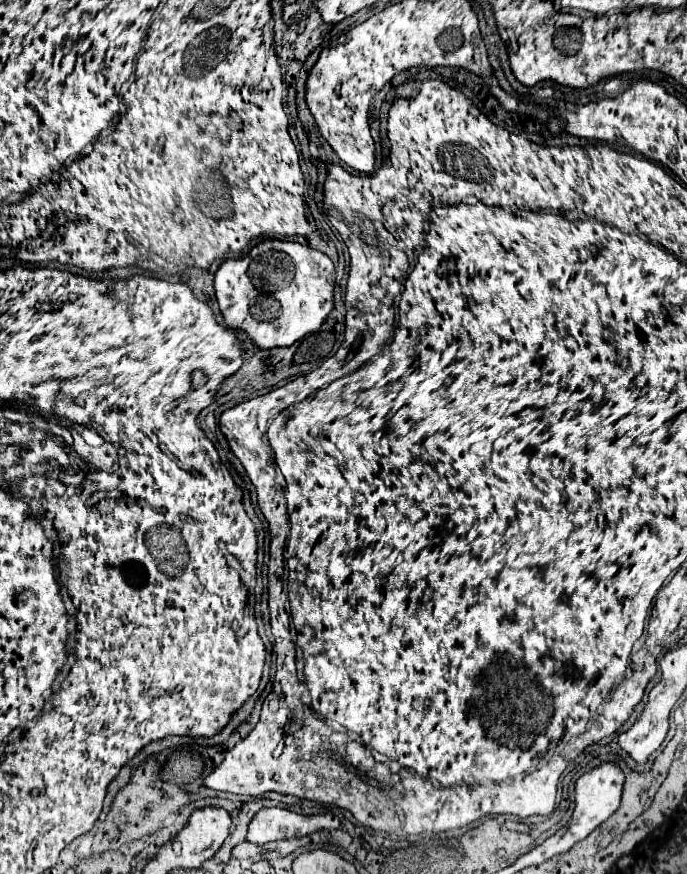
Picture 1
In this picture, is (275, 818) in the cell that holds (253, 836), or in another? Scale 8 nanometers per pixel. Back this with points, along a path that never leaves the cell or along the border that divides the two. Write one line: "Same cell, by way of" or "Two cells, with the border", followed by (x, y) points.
Same cell, by way of (269, 832)

